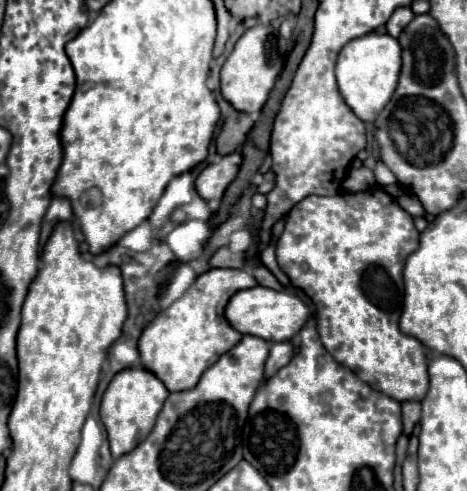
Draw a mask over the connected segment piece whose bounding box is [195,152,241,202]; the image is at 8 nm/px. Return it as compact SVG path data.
M239 152L223 156L219 164L209 164L195 180L197 194L207 202L221 198L225 188L237 176L239 166L241 166L241 154Z

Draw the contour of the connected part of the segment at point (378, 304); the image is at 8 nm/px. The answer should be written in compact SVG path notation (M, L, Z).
M379 186L375 190L357 192L357 194L345 192L345 194L335 194L335 196L307 196L297 206L293 206L293 210L289 212L289 218L285 222L285 230L283 230L283 234L281 234L279 242L277 242L277 264L289 276L291 284L295 288L301 288L313 300L313 304L317 308L317 332L319 332L321 342L327 348L327 352L331 352L331 356L335 356L337 362L351 368L363 382L371 384L371 388L391 396L397 402L407 402L407 400L421 402L423 396L427 394L427 388L429 388L427 358L425 358L425 352L423 352L423 344L417 338L405 336L399 330L399 316L401 316L401 306L403 306L403 264L405 264L407 256L411 252L415 252L417 246L419 246L419 232L417 232L417 228L413 224L413 218L397 204L395 198L391 198Z

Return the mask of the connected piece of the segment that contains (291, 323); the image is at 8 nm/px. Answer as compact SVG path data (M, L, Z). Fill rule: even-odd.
M255 286L255 288L235 292L235 296L231 296L229 300L229 312L225 310L225 316L229 324L241 334L259 336L267 342L285 342L299 334L299 330L309 318L309 308L295 294L277 292L265 286Z

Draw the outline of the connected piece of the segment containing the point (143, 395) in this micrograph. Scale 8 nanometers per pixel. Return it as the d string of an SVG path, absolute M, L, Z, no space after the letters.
M127 368L113 376L113 380L109 382L109 386L101 398L99 416L107 430L111 454L115 460L119 456L131 452L131 448L135 448L135 444L139 444L139 440L145 440L149 436L167 396L169 396L169 390L165 388L165 384L145 368Z

